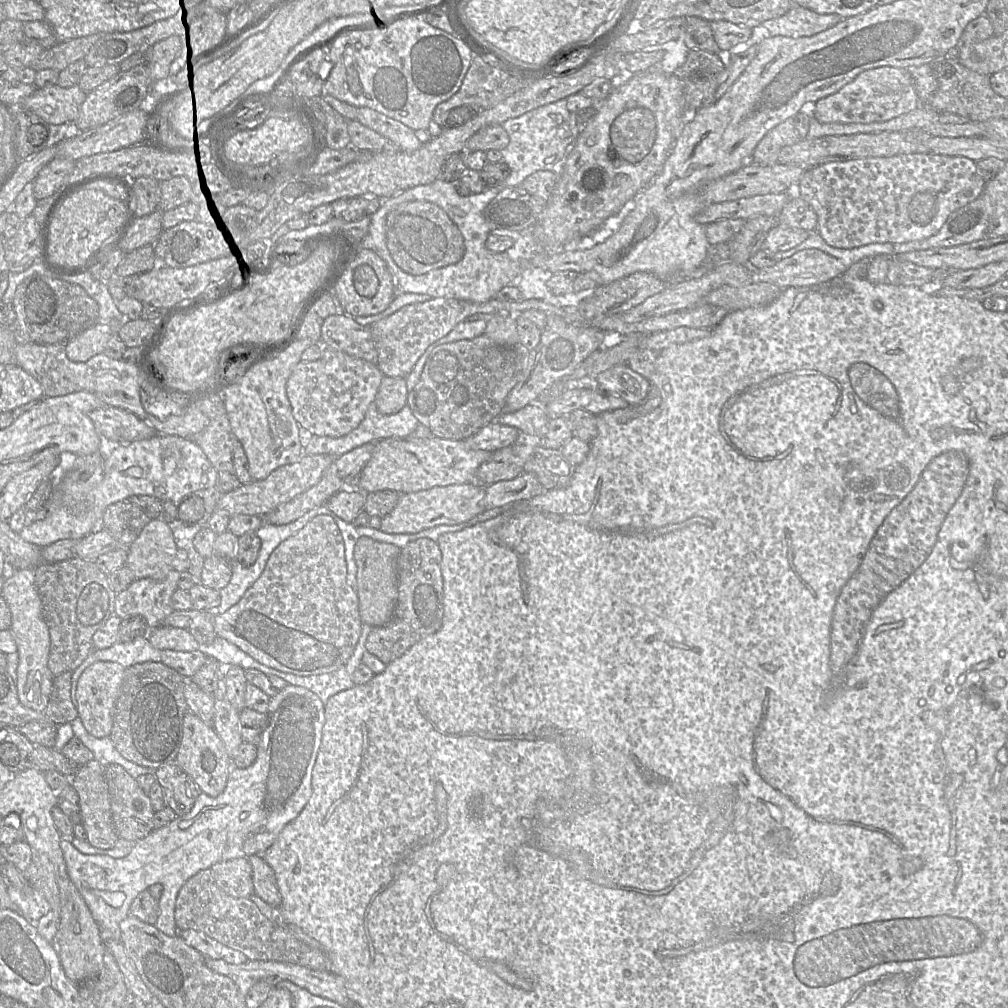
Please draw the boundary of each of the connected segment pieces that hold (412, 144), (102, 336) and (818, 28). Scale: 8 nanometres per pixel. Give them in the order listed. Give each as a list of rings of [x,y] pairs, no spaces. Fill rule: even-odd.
[[[356,107],[355,120],[384,136],[396,149],[413,152],[430,138],[427,132],[415,132],[400,121],[369,107]]]
[[[96,324],[76,336],[66,345],[66,355],[73,362],[86,362],[104,351],[112,336],[108,324]]]
[[[794,5],[784,15],[761,23],[772,36],[791,38],[809,37],[825,31],[843,18],[838,14],[818,14],[808,8]]]

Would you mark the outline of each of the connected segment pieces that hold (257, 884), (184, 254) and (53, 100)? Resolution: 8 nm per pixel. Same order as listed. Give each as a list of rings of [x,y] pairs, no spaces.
[[[251,855],[248,860],[252,866],[254,893],[270,906],[279,907],[282,897],[273,869],[262,855]]]
[[[193,220],[162,230],[154,243],[154,252],[159,265],[184,268],[227,255],[232,249],[232,238],[224,223],[211,224]]]
[[[55,84],[36,89],[16,107],[32,111],[48,124],[73,124],[86,94],[78,85],[63,88]]]

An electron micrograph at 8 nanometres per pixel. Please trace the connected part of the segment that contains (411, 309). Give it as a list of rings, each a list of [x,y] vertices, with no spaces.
[[[445,297],[430,298],[424,302],[406,305],[370,326],[378,352],[377,366],[387,376],[406,378],[425,350],[449,334],[460,322],[469,320],[472,314],[476,313],[510,316],[506,310],[508,307],[508,301],[498,299],[476,303]]]

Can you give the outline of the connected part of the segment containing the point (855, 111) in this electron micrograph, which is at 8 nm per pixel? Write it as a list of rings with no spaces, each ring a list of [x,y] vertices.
[[[884,66],[861,72],[838,92],[816,102],[814,116],[821,123],[884,122],[908,113],[920,105],[910,71]]]

